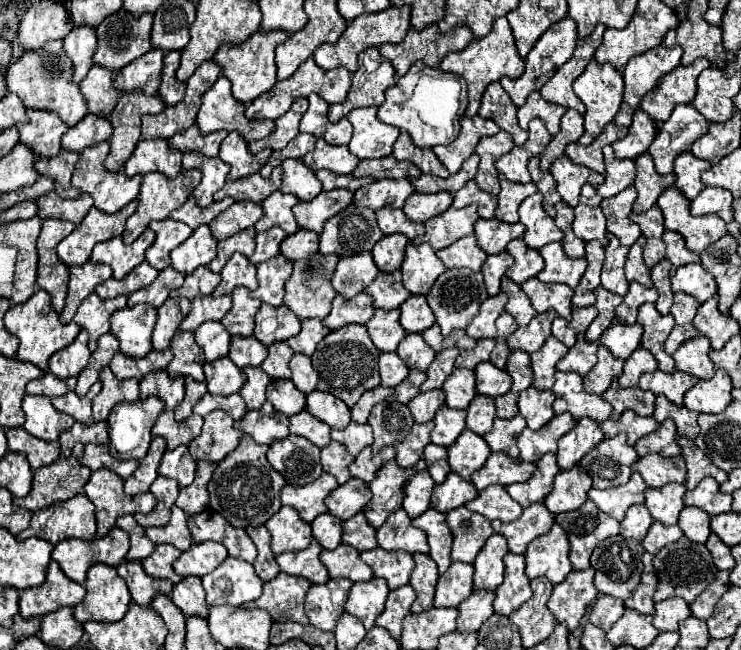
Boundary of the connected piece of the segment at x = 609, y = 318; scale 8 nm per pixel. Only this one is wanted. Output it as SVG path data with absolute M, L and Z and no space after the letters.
M601 285L595 289L595 295L597 295L595 307L599 309L599 315L597 315L597 319L595 319L595 321L587 327L587 331L585 331L585 339L591 341L591 343L599 341L601 333L615 321L615 307L621 305L621 301L623 301L619 295L607 291L607 289L601 287Z

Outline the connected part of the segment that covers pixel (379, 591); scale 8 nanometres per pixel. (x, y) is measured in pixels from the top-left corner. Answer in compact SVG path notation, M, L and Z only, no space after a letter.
M373 577L367 583L355 583L347 595L345 611L349 615L355 615L365 625L365 629L371 629L385 607L387 593L387 581L377 577Z

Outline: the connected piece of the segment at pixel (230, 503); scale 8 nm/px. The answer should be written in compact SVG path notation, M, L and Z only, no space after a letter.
M243 435L237 449L217 463L209 489L209 507L223 515L233 527L259 527L265 525L279 509L279 493L285 487L285 479L269 465L265 453L267 445L257 445L249 435Z

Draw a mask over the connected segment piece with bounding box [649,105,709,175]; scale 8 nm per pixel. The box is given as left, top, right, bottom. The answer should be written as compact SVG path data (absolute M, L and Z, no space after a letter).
M693 105L675 107L671 117L659 127L657 137L649 147L655 171L659 175L673 173L675 157L689 151L691 145L707 133L707 129L709 121Z

